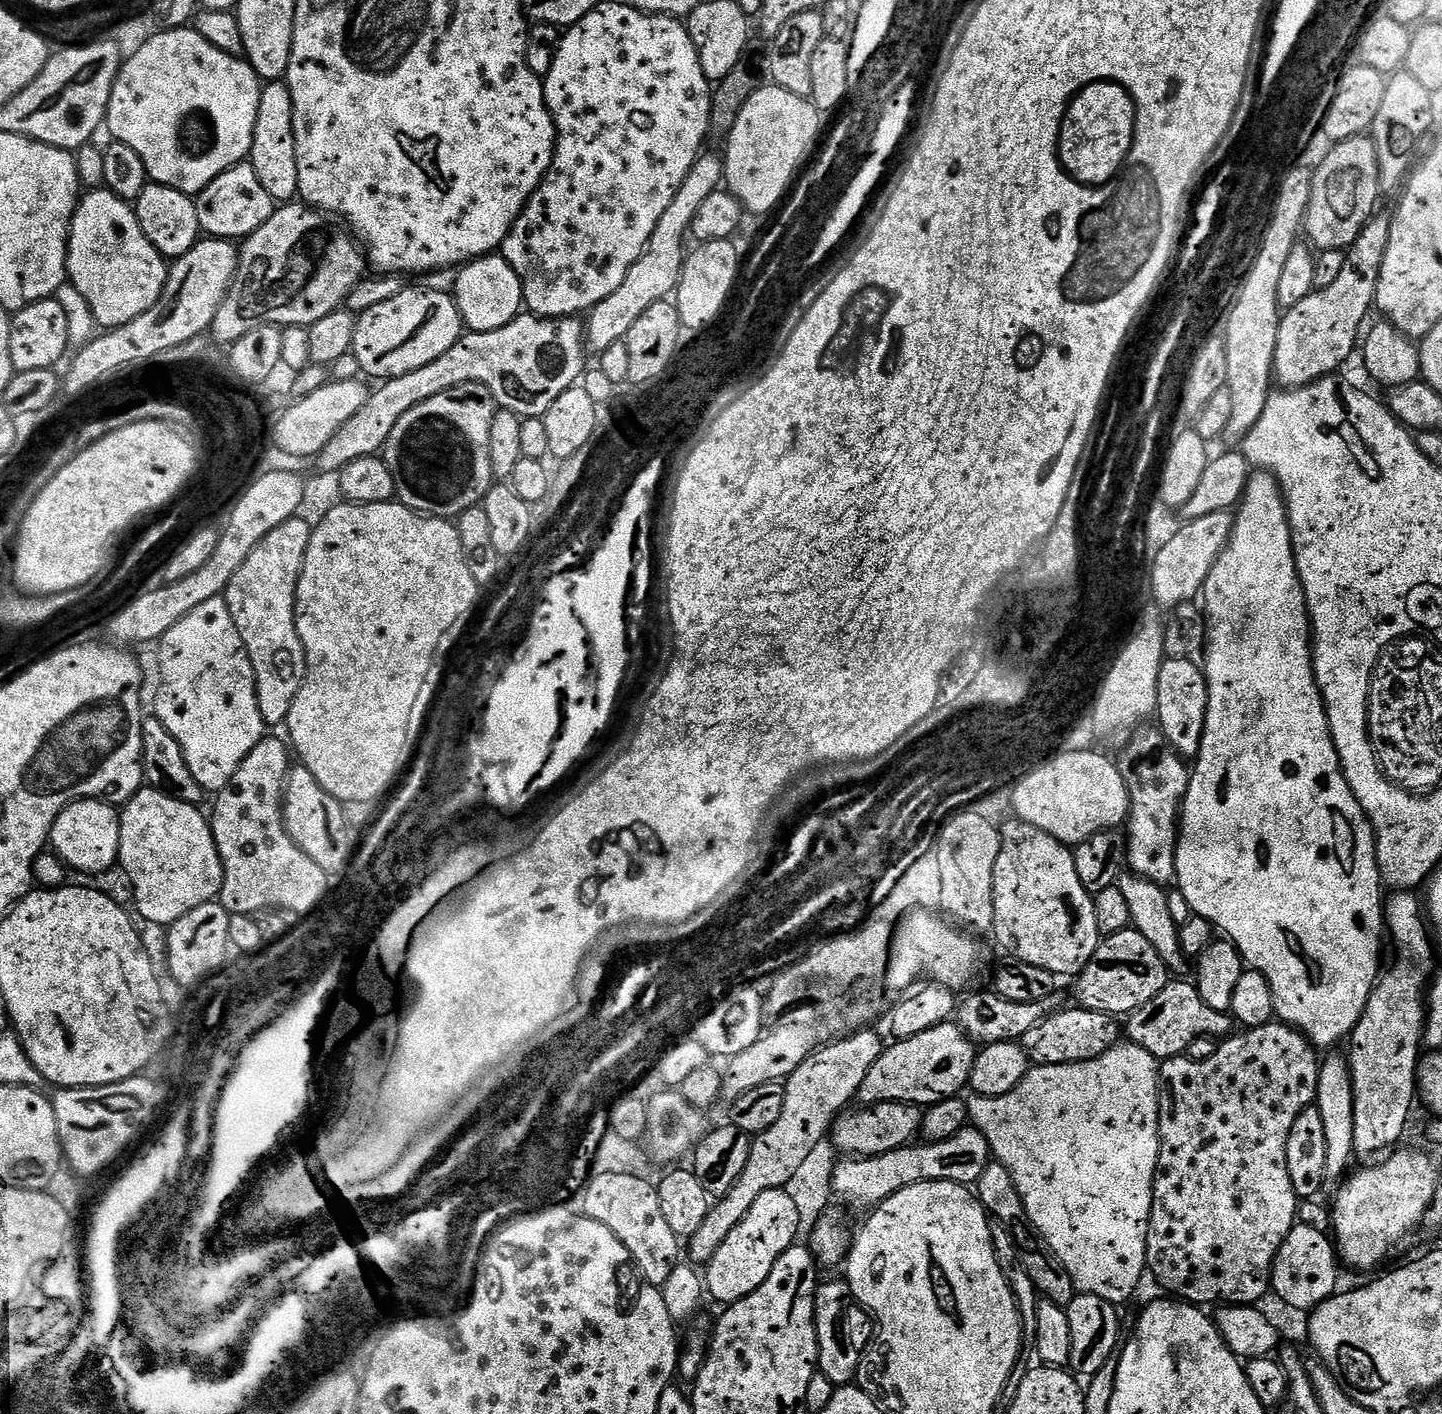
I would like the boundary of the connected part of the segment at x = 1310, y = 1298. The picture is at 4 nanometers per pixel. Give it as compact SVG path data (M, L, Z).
M1297 1222L1282 1242L1272 1267L1271 1291L1288 1308L1301 1308L1304 1314L1311 1313L1322 1302L1336 1295L1336 1264L1338 1253L1333 1237L1327 1231L1312 1224Z

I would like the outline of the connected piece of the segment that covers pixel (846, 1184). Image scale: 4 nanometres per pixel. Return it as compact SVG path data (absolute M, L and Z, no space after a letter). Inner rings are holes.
M965 1126L958 1134L945 1140L935 1142L913 1142L903 1148L895 1148L881 1156L865 1156L863 1158L844 1158L834 1167L832 1178L832 1196L845 1204L848 1208L865 1208L871 1210L881 1204L886 1198L893 1196L898 1190L906 1186L914 1186L918 1182L954 1182L965 1186L975 1185L978 1178L982 1178L982 1170L993 1159L990 1146L986 1138L976 1128Z

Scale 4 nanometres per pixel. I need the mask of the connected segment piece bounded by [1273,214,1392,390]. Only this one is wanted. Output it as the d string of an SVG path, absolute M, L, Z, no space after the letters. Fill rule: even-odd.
M1380 215L1369 220L1362 234L1347 249L1347 264L1342 266L1338 280L1330 287L1310 292L1281 315L1273 368L1279 387L1286 390L1303 388L1316 380L1325 379L1337 373L1334 371L1349 360L1355 346L1357 349L1360 328L1375 305L1382 259L1390 240L1391 217Z

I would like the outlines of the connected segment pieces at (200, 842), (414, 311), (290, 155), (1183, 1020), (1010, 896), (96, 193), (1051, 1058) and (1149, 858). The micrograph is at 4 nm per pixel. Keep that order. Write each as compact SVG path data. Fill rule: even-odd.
M147 786L141 787L140 791L127 804L123 805L120 812L120 858L118 864L121 869L124 867L124 872L128 875L129 882L132 883L132 896L136 899L135 911L140 913L142 918L148 920L149 925L167 926L173 924L178 922L178 918L182 918L182 914L190 914L190 910L198 910L198 906L213 903L219 897L224 871L216 843L212 837L209 817L205 813L203 816L200 811L201 809L197 805L178 802L178 798L170 798L170 794L162 794L157 788Z
M404 286L398 294L394 294L394 298L356 316L350 356L351 359L356 359L357 366L366 375L373 376L376 382L383 382L398 378L402 374L410 374L410 370L419 370L422 366L434 362L434 358L442 358L442 354L446 354L446 350L450 350L450 346L454 346L454 342L458 342L461 335L460 311L447 291L431 292L428 288Z
M268 82L261 87L250 163L254 174L258 174L258 182L262 182L266 194L270 194L272 200L292 202L297 199L298 162L294 138L294 98L290 98L287 83Z
M1184 978L1173 979L1155 998L1150 998L1146 1006L1129 1012L1126 1017L1127 1039L1131 1043L1142 1046L1142 1050L1146 1050L1161 1062L1185 1055L1195 1039L1224 1038L1234 1028L1234 1020L1229 1013L1219 1012L1206 1006L1206 1002L1202 1002L1202 994L1196 989L1195 983L1188 981L1187 984L1180 979Z
M1011 818L999 825L1000 849L998 862L994 862L994 922L991 935L1005 948L1013 960L1031 962L1050 970L1058 978L1075 978L1094 958L1096 947L1102 939L1098 930L1098 917L1094 915L1093 893L1082 886L1078 870L1074 870L1072 848L1058 842L1046 830L1030 826L1025 820Z
M101 186L93 189L83 195L83 198L76 205L76 215L72 218L72 227L68 234L68 274L67 279L78 290L78 294L82 294L82 298L86 298L86 303L90 306L90 310L94 314L97 325L101 329L111 330L122 326L126 322L130 322L134 318L138 318L138 314L146 314L146 310L150 310L150 306L154 306L154 302L158 302L158 298L164 292L164 283L168 277L169 261L158 251L150 242L150 238L146 238L146 234L142 234L142 226L136 217L136 209L127 200L120 200L118 197Z
M1079 1006L1063 1008L1046 1016L1044 1021L1027 1031L1022 1039L1024 1052L1033 1065L1081 1064L1106 1054L1114 1045L1121 1043L1122 1024L1117 1017Z
M1140 730L1128 741L1124 752L1118 756L1120 773L1130 794L1130 810L1126 821L1126 864L1142 878L1161 886L1171 885L1176 878L1176 841L1180 813L1184 807L1184 795L1188 792L1189 765L1183 756L1175 752L1168 739L1159 730Z

